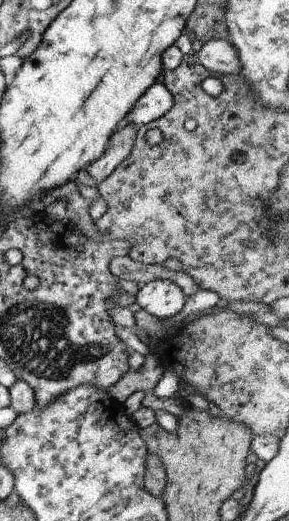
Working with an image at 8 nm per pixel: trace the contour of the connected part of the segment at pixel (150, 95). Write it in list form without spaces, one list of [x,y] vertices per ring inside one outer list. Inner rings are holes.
[[[153,83],[143,94],[139,95],[139,100],[133,104],[133,108],[127,112],[121,123],[131,124],[134,128],[138,128],[157,120],[171,106],[173,106],[172,96],[163,83]]]

